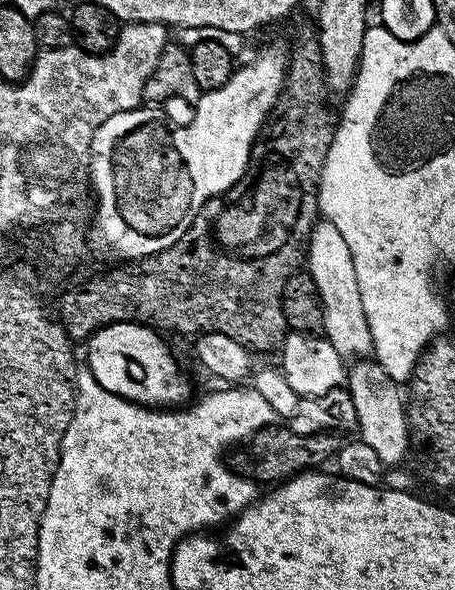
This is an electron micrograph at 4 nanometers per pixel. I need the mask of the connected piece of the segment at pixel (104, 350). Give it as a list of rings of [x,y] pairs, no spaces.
[[[138,320],[111,322],[86,339],[87,362],[85,362],[85,366],[91,371],[97,384],[101,384],[101,388],[105,388],[105,392],[113,392],[125,400],[138,402],[140,406],[148,408],[175,408],[188,401],[186,398],[191,394],[191,386],[187,383],[186,376],[179,371],[179,364],[171,356],[166,344],[154,332],[156,333],[150,325]]]

